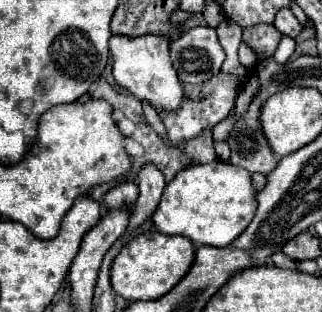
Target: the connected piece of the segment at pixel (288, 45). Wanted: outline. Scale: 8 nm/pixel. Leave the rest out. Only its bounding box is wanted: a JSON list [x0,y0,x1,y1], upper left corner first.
[273,36,296,61]

